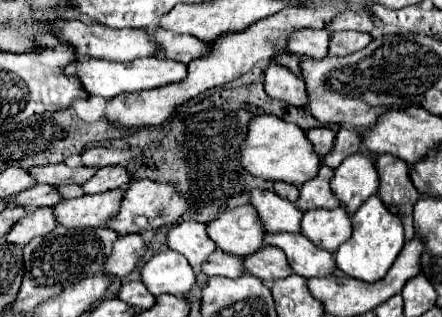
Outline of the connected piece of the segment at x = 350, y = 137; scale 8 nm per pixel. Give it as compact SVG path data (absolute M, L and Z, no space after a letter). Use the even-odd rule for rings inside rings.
M341 128L337 132L337 140L335 140L335 148L329 156L323 158L323 162L329 166L329 168L337 168L349 154L357 152L361 148L361 132L359 130L347 130L347 128Z

